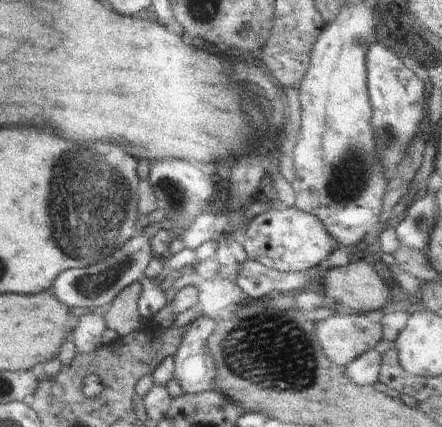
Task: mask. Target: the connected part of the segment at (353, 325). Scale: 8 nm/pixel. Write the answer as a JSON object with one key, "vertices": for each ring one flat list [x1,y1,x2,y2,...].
{"vertices":[[347,311,315,323,315,339,323,355,335,365,349,365,382,340,381,325,363,314]]}

